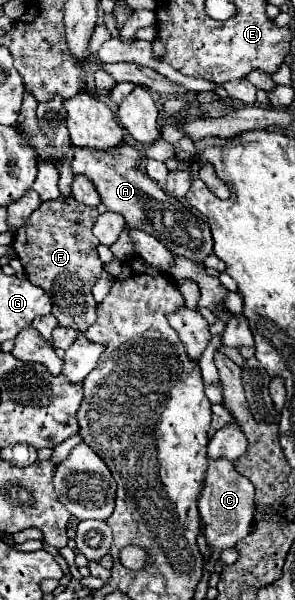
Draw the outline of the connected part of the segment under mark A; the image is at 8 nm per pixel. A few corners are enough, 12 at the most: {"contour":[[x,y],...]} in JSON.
{"contour":[[74,149],[102,203],[172,253],[204,263],[206,217],[134,169],[138,149]]}

